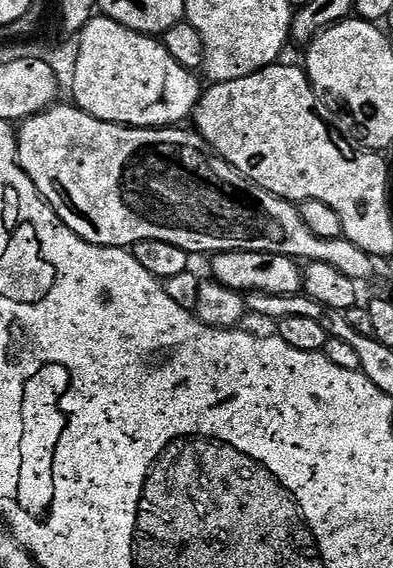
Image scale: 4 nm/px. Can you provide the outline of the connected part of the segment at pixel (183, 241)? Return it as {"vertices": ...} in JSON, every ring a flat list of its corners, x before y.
{"vertices":[[61,102,45,112,40,112,37,116,32,116,20,125,19,131,16,133,17,162,31,178,31,182,37,188,37,193,52,206,59,219,75,234,79,234,79,238,83,238,92,244,98,244,100,248,124,248,129,250,132,249,134,244,144,240,154,240,155,242,171,242,171,246,179,246,179,250,190,254,196,254,196,252,209,252,208,254,237,251,270,252,273,255,285,255,292,258,302,256,303,259,301,260,305,262,314,260,327,262,331,266,335,266,335,270,347,274,347,278,358,282,364,282,364,280,372,278,373,264,375,264,374,257,369,256,363,249,355,246,347,239,321,240,315,234,311,234,303,222,296,203,280,200,275,194,263,190,257,184,252,184,243,174,239,174,239,170,232,168,227,161,217,155,210,144,201,137,200,132,196,130,184,132,185,130,181,126,171,128,129,128,126,124,103,122,72,103,66,102,64,104,64,102]]}

